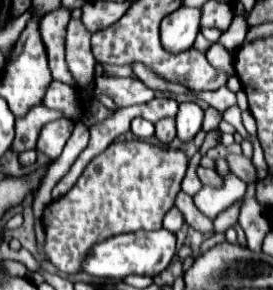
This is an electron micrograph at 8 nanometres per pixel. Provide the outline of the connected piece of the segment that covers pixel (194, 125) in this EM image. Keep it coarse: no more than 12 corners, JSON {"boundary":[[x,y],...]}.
{"boundary":[[186,101],[176,115],[178,137],[190,141],[202,127],[204,111]]}

